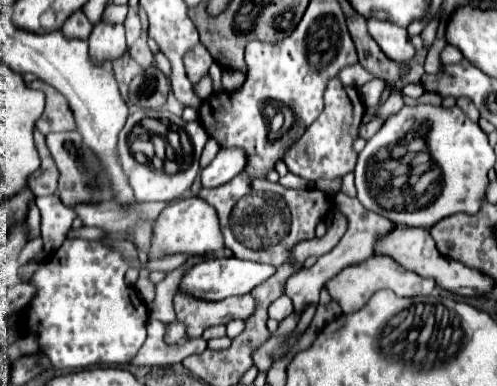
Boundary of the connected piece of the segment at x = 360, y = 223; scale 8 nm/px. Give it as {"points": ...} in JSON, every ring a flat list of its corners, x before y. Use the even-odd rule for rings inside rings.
{"points":[[337,193,335,205,341,213,345,213,345,217,349,221,349,227,347,227,345,235,341,237,341,241,335,245,335,249,321,255,313,267,301,269,301,271,297,271,295,275,289,277,289,281,285,285,285,295,289,295,293,299,295,311,303,311,309,303,317,303,319,301,319,291,329,279,333,279,337,273,341,273,341,269,345,269,349,265,357,265,361,261,367,261,375,253,375,243,395,229,393,221,365,209,357,199,351,199,345,193]]}

